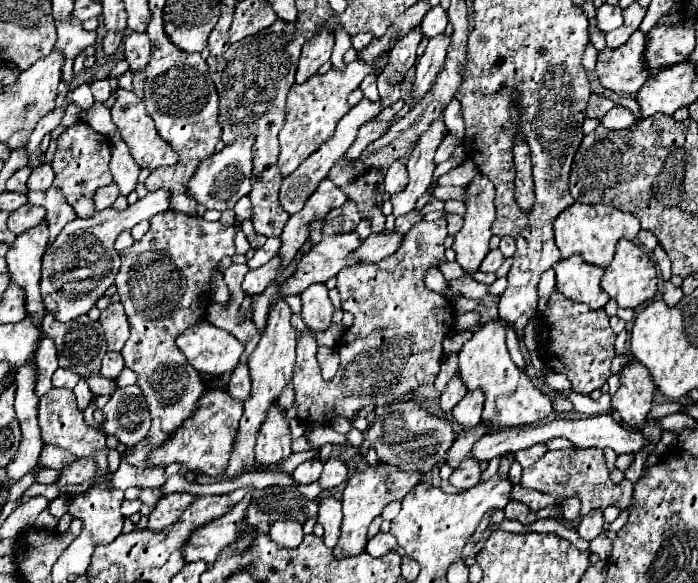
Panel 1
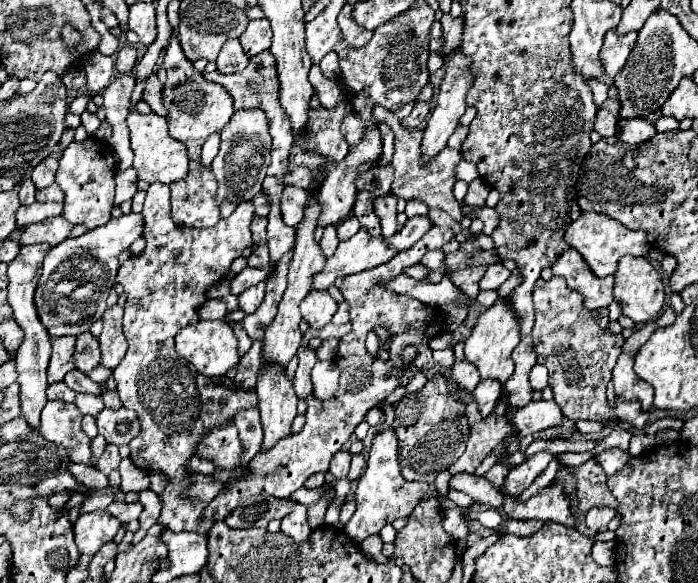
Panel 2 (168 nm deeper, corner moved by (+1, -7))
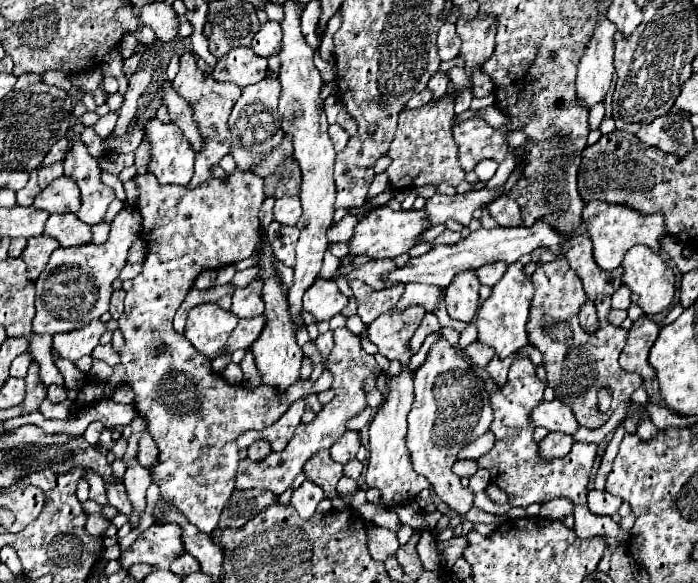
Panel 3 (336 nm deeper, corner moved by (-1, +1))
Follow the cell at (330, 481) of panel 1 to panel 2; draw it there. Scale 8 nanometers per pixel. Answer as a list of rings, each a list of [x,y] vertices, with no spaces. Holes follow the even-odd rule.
[[[339,449],[339,451],[333,455],[333,459],[331,459],[329,473],[335,475],[337,479],[343,479],[343,477],[347,477],[347,473],[349,473],[349,463],[351,463],[351,453]]]

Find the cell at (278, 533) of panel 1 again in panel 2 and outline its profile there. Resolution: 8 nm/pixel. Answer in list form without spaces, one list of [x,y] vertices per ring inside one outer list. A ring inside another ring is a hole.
[[[297,503],[295,509],[287,517],[281,519],[281,531],[293,537],[295,543],[301,543],[303,539],[307,539],[311,533],[311,527],[307,523],[307,507]]]

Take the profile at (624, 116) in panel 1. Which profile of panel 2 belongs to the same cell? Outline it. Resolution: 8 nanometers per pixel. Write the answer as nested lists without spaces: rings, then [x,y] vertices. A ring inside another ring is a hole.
[[[627,119],[627,123],[619,123],[617,137],[629,145],[641,145],[649,141],[657,133],[655,125],[647,119]]]

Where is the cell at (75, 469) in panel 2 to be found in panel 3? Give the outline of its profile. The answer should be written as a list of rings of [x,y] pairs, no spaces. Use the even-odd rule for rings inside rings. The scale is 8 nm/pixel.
[[[105,483],[105,491],[107,491],[107,499],[113,507],[117,507],[125,515],[131,513],[131,501],[125,493],[123,483]]]

